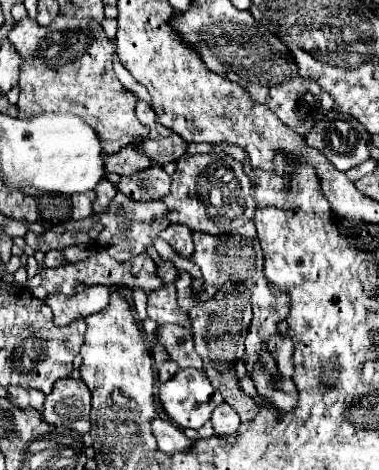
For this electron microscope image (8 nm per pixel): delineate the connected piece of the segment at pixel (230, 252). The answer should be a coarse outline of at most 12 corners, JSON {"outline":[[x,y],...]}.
{"outline":[[254,222],[194,234],[202,304],[226,284],[250,292],[246,352],[276,334],[288,294],[270,288]]}

